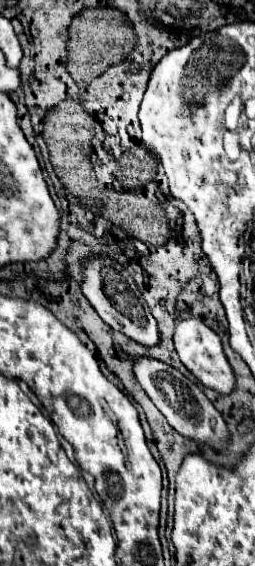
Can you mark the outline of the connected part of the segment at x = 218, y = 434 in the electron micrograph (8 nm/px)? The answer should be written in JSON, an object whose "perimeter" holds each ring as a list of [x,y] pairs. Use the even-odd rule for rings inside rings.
{"perimeter":[[[138,357],[134,359],[134,377],[138,379],[140,387],[146,391],[150,401],[158,407],[158,411],[166,417],[166,421],[184,437],[194,439],[198,443],[210,445],[214,451],[220,451],[228,443],[228,429],[222,419],[222,415],[216,411],[216,407],[208,401],[208,397],[202,393],[202,389],[186,379],[178,369],[154,359],[154,357]]]}

